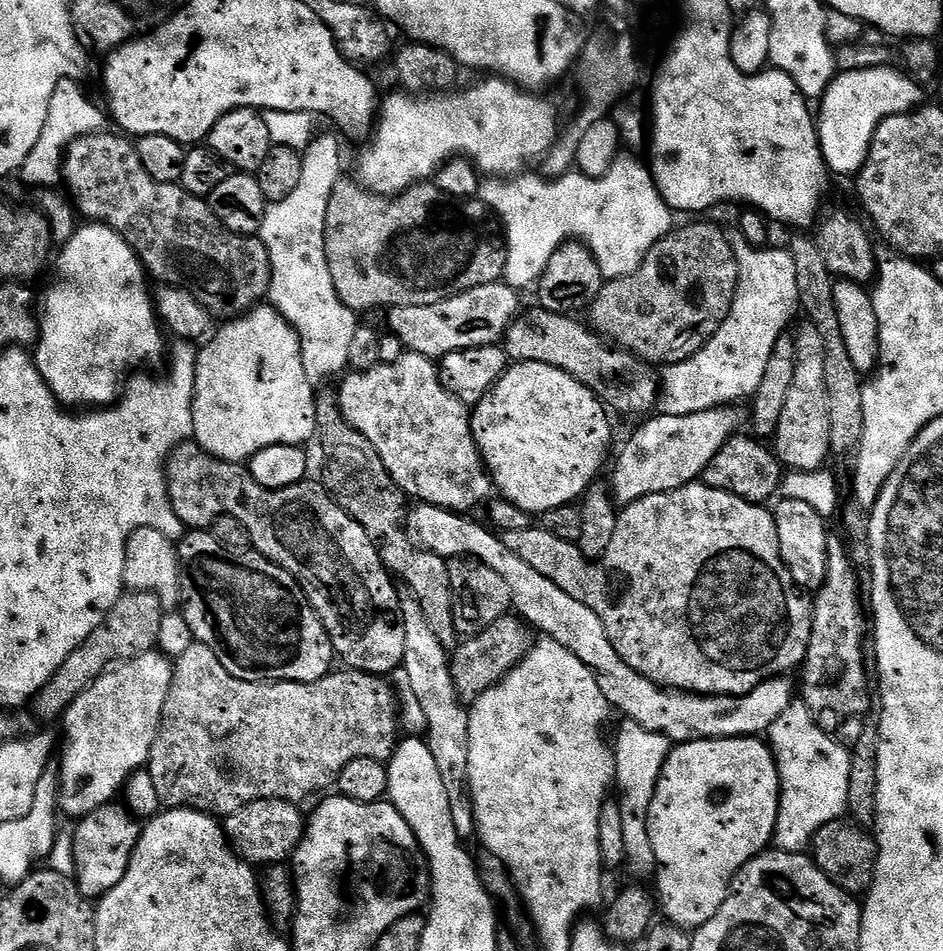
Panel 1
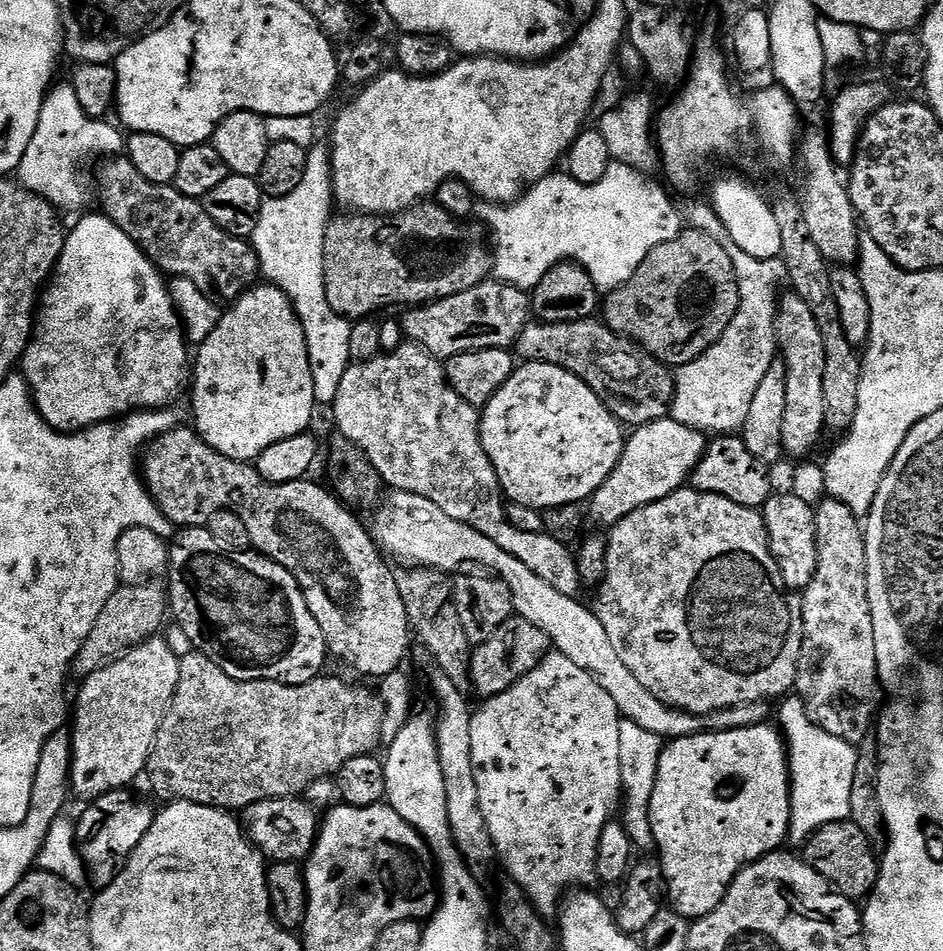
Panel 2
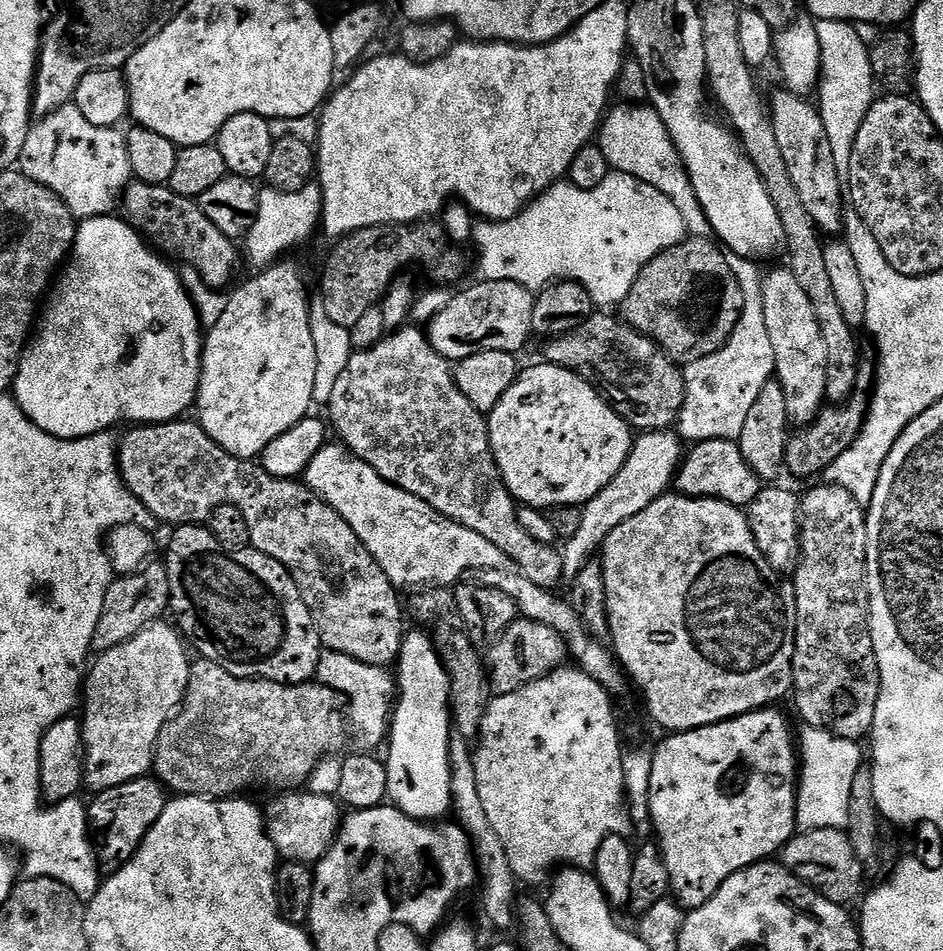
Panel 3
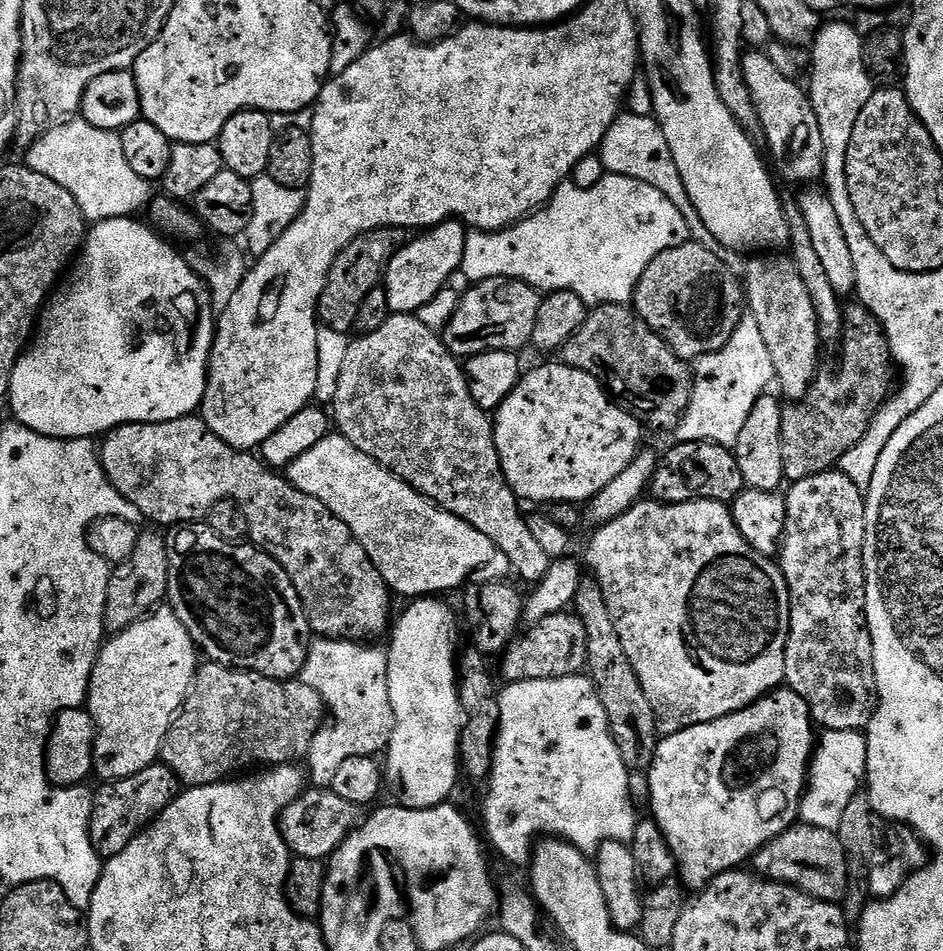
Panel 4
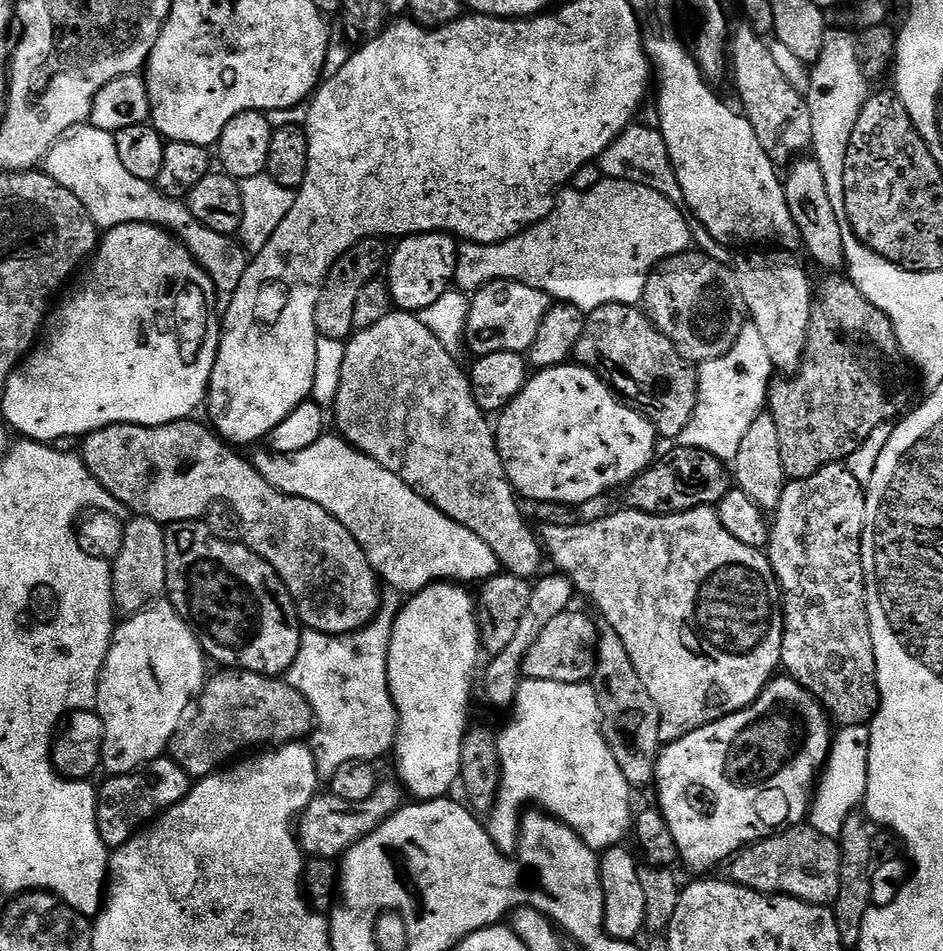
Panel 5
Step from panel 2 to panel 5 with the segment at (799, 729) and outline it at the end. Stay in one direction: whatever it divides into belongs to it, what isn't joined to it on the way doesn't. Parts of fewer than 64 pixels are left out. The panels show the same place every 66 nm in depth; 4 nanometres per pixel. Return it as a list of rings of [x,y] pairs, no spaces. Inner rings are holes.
[[[868,724],[841,727],[832,737],[832,749],[824,763],[814,789],[810,811],[806,817],[818,834],[839,837],[846,818],[850,818],[864,803],[868,785],[868,751],[870,750],[870,728]]]

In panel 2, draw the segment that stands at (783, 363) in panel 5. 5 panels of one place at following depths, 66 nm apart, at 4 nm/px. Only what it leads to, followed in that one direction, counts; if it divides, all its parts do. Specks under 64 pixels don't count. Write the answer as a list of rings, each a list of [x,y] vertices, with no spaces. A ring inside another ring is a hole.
[[[785,291],[776,306],[776,342],[779,355],[786,366],[786,411],[782,417],[782,434],[792,436],[820,436],[826,432],[826,398],[822,398],[822,373],[826,370],[826,349],[822,346],[822,333],[810,306],[802,302],[796,292]]]

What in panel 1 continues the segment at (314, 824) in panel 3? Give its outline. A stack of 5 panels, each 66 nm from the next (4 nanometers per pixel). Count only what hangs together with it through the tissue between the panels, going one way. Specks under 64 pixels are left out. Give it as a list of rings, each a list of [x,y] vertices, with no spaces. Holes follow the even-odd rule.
[[[259,800],[250,802],[242,810],[230,814],[223,821],[224,832],[239,856],[253,866],[271,866],[291,861],[306,837],[306,816],[299,812],[291,800]]]

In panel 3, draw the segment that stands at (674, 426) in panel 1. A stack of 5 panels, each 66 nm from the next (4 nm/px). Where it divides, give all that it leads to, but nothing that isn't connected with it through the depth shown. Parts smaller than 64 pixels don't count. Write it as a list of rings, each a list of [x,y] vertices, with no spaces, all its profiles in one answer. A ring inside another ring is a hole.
[[[672,430],[644,432],[635,437],[632,449],[622,466],[622,470],[618,470],[618,474],[614,474],[614,478],[610,483],[597,496],[590,498],[587,504],[583,505],[582,526],[578,526],[578,531],[571,538],[563,541],[562,570],[564,571],[565,581],[575,582],[584,563],[593,559],[603,549],[604,539],[618,525],[626,522],[626,518],[634,518],[634,514],[646,510],[646,506],[650,506],[651,503],[655,502],[655,500],[659,499],[660,496],[667,493],[673,487],[676,470],[680,467],[682,459],[682,447],[680,448],[680,444],[682,445],[681,437]]]

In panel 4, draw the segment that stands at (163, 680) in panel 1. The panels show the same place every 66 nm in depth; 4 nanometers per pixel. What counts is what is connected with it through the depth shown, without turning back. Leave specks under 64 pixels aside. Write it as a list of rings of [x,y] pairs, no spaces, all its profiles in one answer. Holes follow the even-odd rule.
[[[171,610],[145,616],[101,647],[86,701],[96,727],[92,771],[101,781],[130,778],[161,759],[166,734],[188,699],[199,665],[196,644]]]

